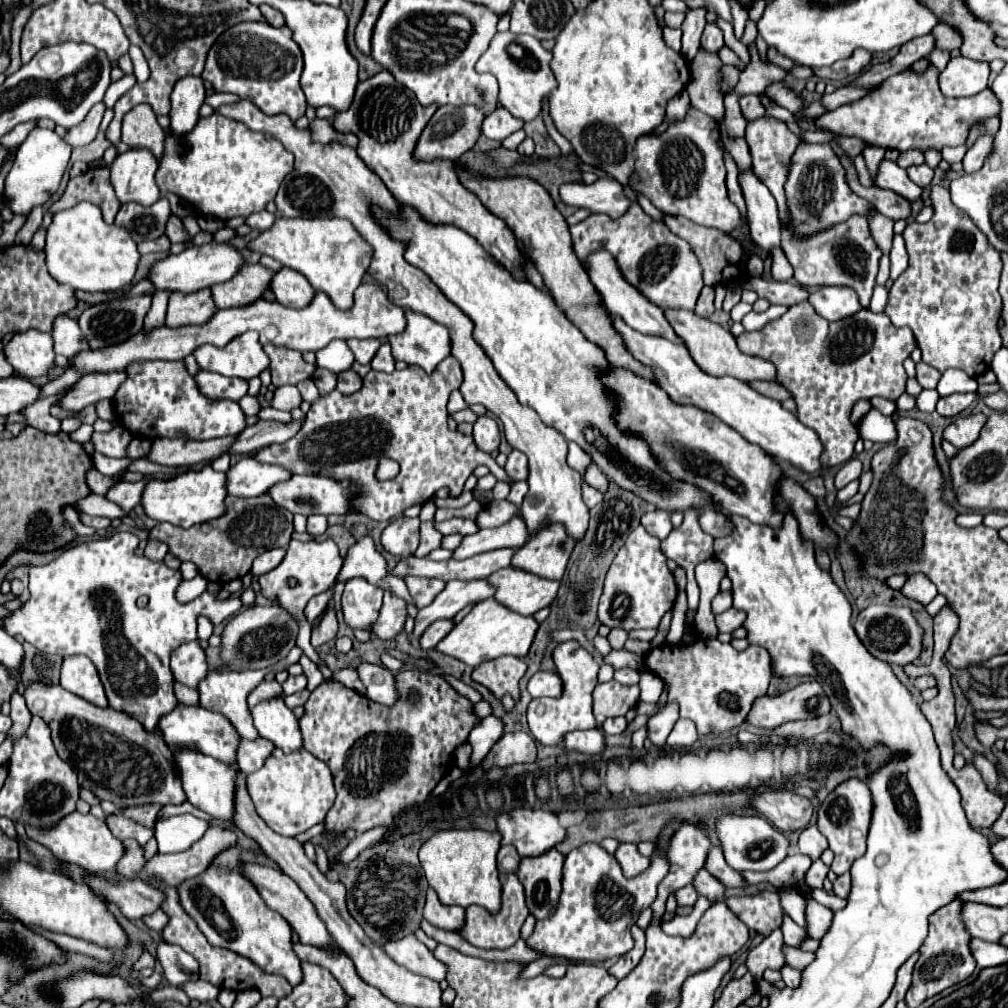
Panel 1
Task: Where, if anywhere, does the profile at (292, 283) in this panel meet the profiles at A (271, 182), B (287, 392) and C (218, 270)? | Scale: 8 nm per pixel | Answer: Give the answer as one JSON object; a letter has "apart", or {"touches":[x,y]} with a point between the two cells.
{"A":"apart","B":"apart","C":"apart"}

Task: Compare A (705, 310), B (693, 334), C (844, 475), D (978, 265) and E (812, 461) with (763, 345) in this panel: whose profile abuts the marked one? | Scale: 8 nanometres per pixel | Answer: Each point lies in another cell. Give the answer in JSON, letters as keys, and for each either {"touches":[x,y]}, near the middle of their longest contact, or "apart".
{"A":"apart","B":{"touches":[756,356]},"C":{"touches":[847,460]},"D":{"touches":[902,326]},"E":{"touches":[816,434]}}

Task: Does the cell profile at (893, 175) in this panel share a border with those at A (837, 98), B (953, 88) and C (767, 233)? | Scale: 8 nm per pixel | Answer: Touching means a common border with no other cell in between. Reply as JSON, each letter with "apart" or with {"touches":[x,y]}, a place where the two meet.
{"A":"apart","B":"apart","C":"apart"}

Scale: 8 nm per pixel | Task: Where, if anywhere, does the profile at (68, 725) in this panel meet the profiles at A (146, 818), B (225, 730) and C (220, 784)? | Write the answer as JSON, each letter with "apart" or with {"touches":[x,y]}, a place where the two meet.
{"A":{"touches":[145,804]},"B":{"touches":[163,738]},"C":{"touches":[177,773]}}

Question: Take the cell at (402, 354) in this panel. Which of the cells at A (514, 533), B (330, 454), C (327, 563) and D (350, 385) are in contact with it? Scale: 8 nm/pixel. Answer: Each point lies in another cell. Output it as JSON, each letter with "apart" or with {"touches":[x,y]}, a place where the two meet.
{"A":"apart","B":{"touches":[433,370]},"C":"apart","D":"apart"}

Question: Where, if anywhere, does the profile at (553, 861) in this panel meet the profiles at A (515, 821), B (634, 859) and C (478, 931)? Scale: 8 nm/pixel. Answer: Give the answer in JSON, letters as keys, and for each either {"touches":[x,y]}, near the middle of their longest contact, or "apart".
{"A":{"touches":[539,854]},"B":"apart","C":{"touches":[523,892]}}

